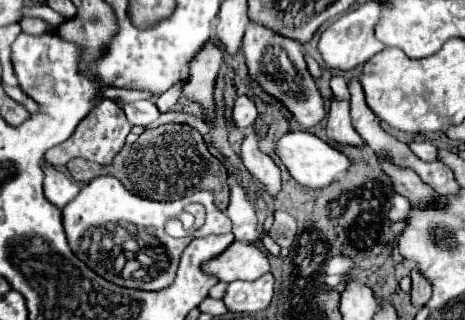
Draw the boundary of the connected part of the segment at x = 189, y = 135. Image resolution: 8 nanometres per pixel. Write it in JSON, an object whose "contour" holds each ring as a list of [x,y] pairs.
{"contour":[[[170,122],[158,128],[144,130],[144,134],[140,134],[140,138],[134,144],[126,144],[122,148],[122,152],[116,156],[114,164],[110,166],[102,166],[84,158],[74,158],[68,162],[68,170],[72,178],[82,184],[102,174],[116,176],[128,188],[128,192],[146,200],[180,200],[192,192],[208,190],[214,194],[214,204],[218,210],[228,208],[230,188],[228,188],[226,168],[224,164],[220,164],[218,158],[214,158],[208,152],[202,134],[188,124]]]}

